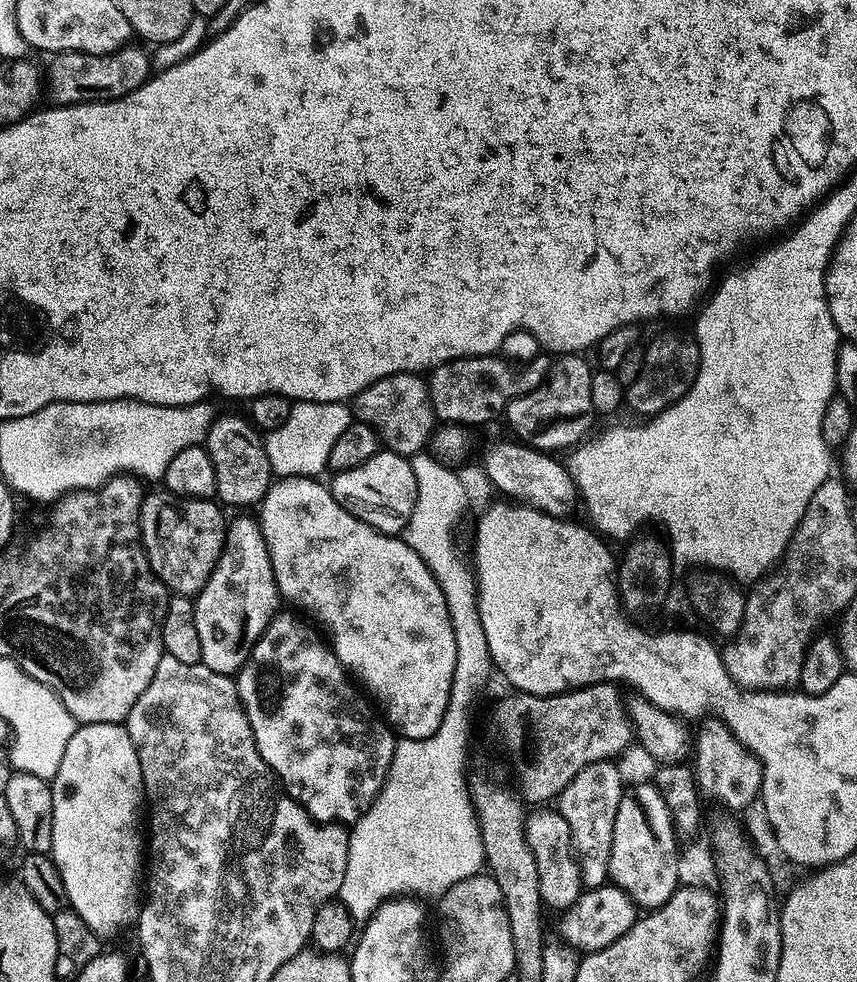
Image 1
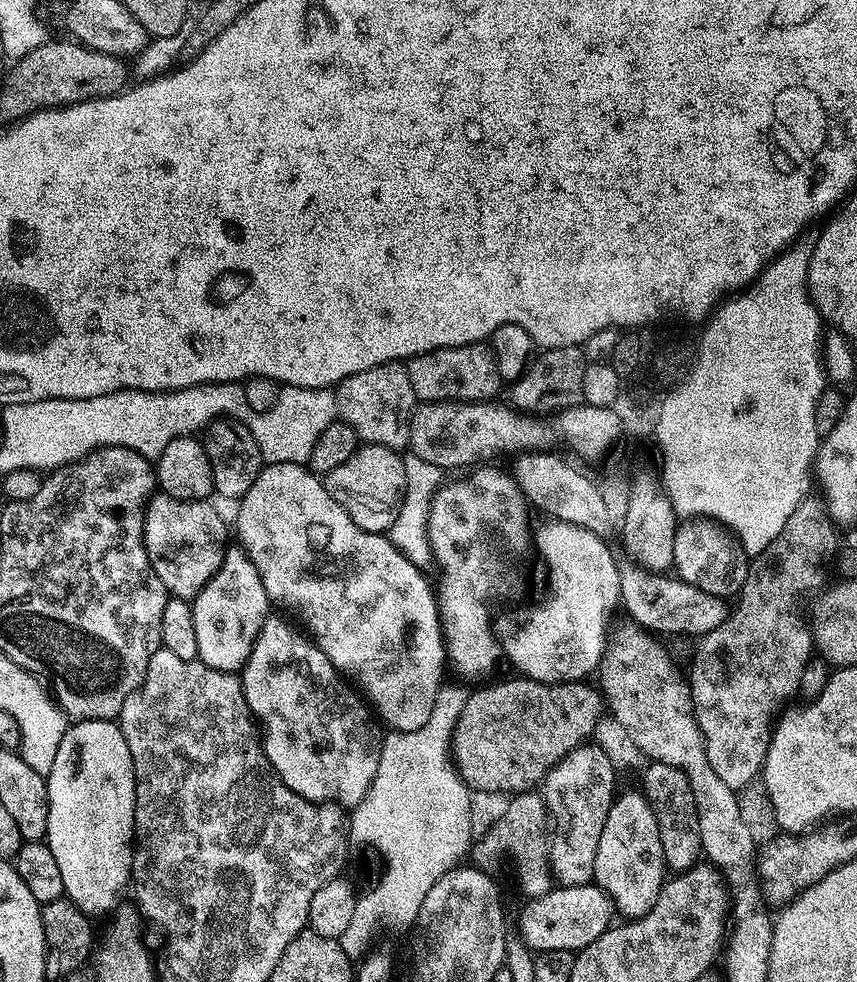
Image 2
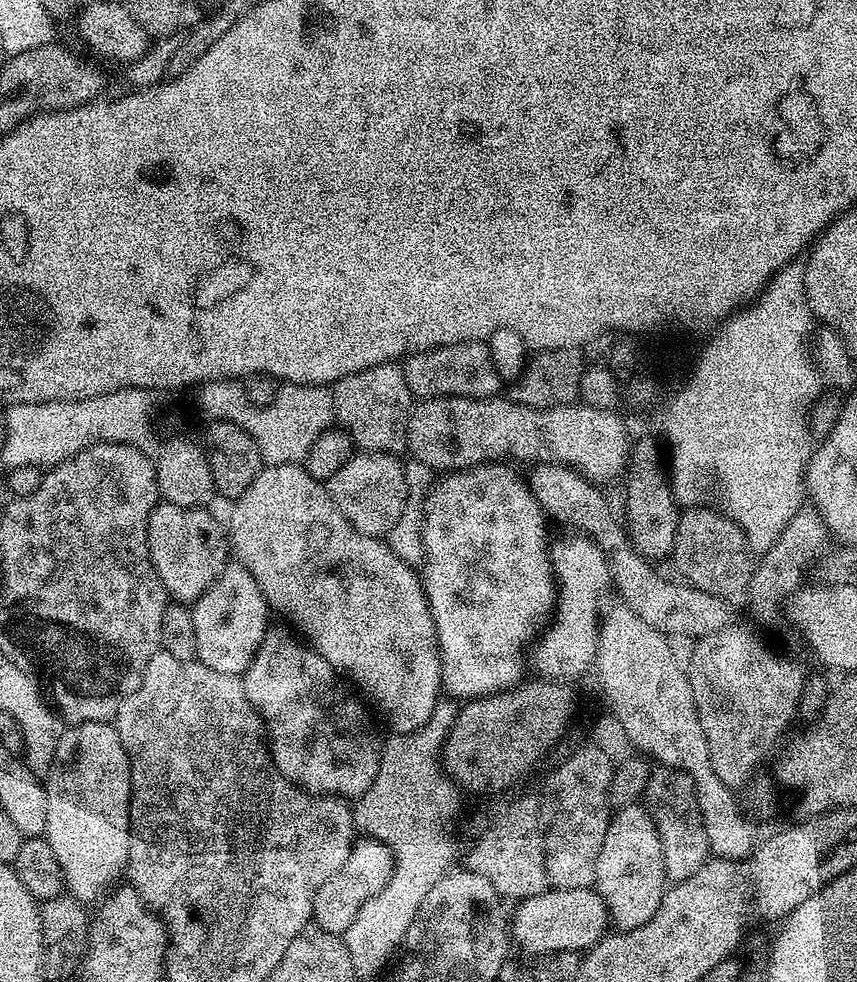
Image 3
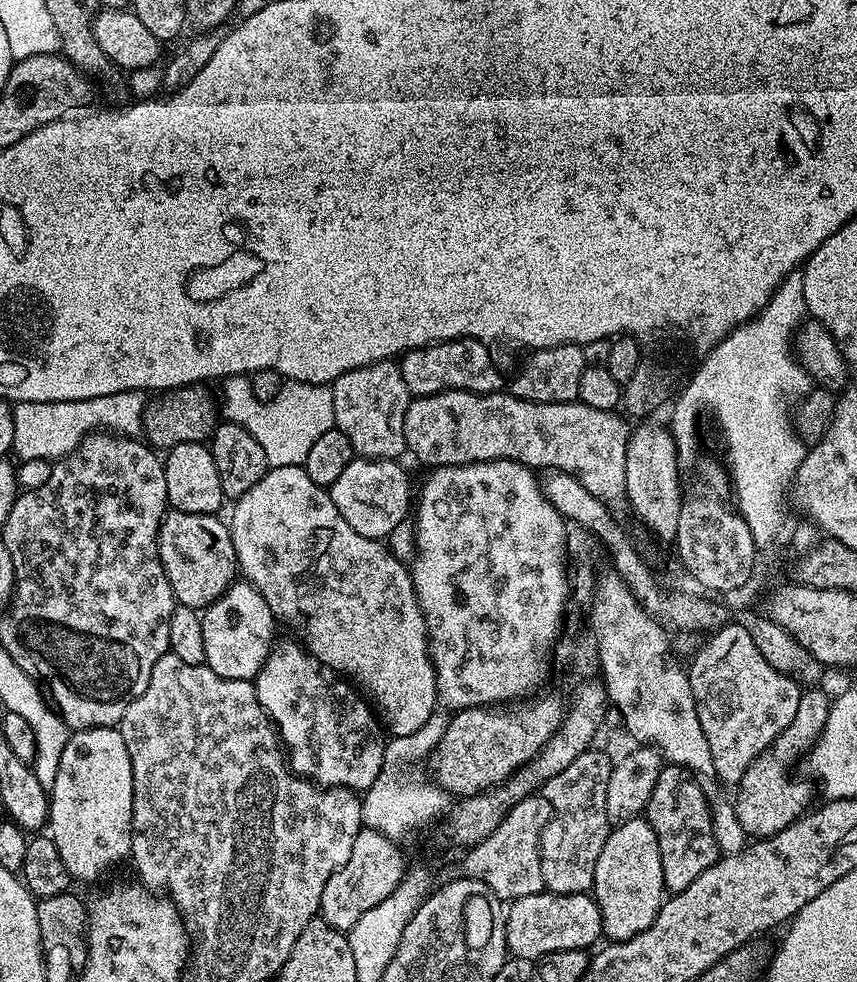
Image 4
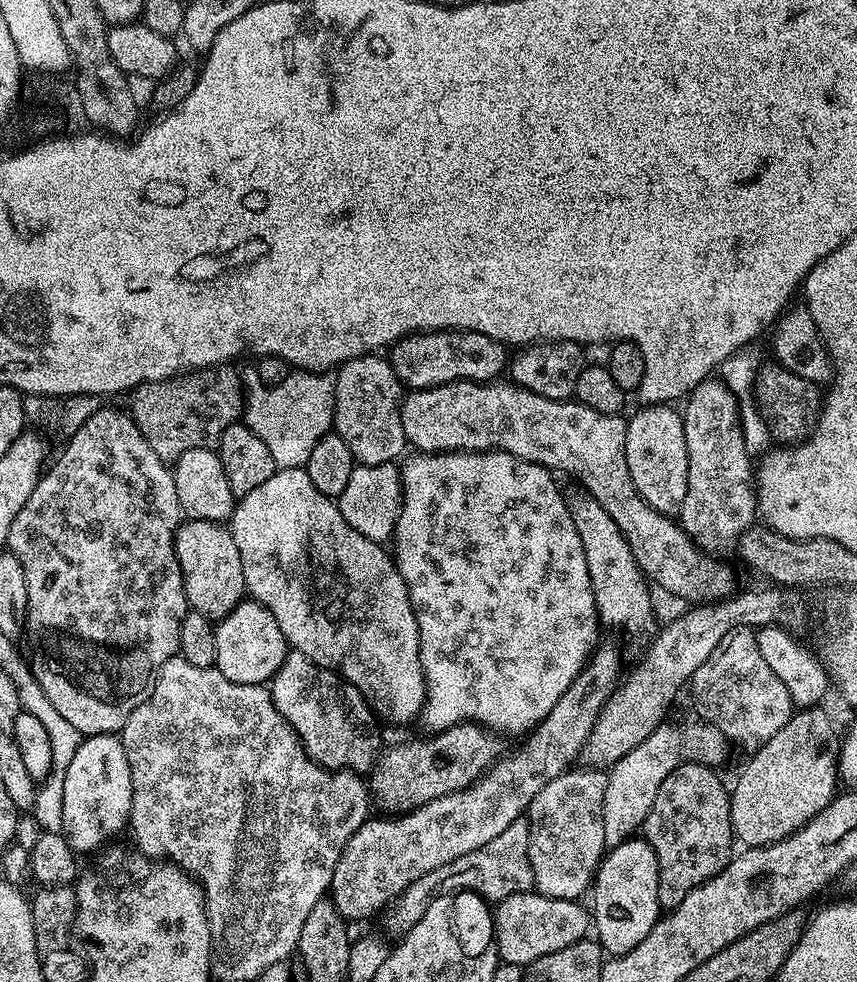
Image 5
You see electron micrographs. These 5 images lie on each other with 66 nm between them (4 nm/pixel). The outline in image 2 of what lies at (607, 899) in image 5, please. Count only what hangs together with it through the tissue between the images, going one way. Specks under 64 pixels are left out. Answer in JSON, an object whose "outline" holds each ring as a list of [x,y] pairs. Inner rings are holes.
{"outline":[[[621,791],[606,814],[602,838],[598,838],[598,854],[594,854],[596,887],[610,897],[615,911],[624,918],[644,916],[660,897],[666,883],[666,865],[662,854],[662,838],[658,838],[658,822],[643,791]]]}

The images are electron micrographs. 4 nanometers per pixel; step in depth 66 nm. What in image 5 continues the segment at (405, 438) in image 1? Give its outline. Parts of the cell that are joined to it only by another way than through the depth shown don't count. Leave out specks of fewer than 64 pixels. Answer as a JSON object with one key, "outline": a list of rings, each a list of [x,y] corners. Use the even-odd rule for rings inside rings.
{"outline":[[[369,354],[347,360],[334,376],[334,431],[342,438],[342,442],[346,442],[346,446],[350,446],[353,461],[361,464],[390,464],[405,455],[406,441],[400,417],[402,385],[391,363],[382,357],[380,354]]]}

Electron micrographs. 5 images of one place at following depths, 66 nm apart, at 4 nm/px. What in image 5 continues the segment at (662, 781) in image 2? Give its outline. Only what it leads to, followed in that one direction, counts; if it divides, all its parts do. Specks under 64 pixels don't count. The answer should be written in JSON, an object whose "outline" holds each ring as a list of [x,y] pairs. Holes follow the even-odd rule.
{"outline":[[[680,762],[658,786],[654,806],[646,814],[643,839],[658,858],[658,902],[661,909],[677,908],[698,886],[713,880],[731,862],[734,835],[729,808],[729,789],[711,767]]]}

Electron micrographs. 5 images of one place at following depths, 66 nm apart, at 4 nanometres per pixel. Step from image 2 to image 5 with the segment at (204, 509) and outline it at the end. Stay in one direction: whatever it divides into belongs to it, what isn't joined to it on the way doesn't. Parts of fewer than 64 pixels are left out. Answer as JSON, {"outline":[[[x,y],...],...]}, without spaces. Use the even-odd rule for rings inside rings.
{"outline":[[[185,519],[176,530],[176,557],[191,611],[218,622],[235,604],[245,599],[242,558],[231,531],[223,523]]]}

